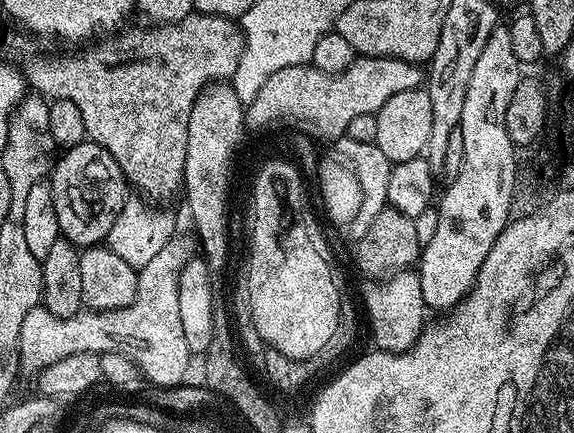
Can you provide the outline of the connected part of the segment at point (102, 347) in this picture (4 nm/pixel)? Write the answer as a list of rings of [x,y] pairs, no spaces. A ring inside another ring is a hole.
[[[194,236],[172,237],[157,256],[138,270],[137,295],[129,307],[96,313],[81,311],[72,317],[57,317],[47,309],[38,307],[29,311],[21,325],[19,339],[19,365],[31,375],[57,363],[69,355],[93,353],[123,353],[135,362],[144,378],[155,387],[174,387],[184,384],[187,368],[193,354],[185,343],[185,330],[181,327],[181,306],[177,303],[177,283],[185,263],[196,256],[197,241]]]

